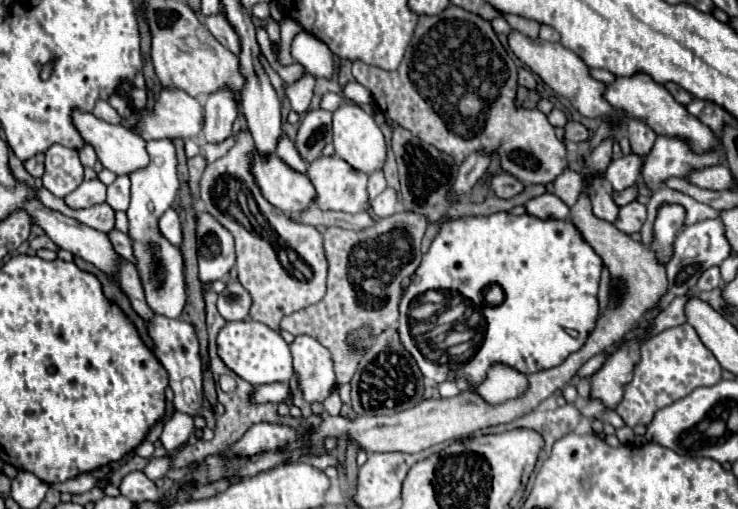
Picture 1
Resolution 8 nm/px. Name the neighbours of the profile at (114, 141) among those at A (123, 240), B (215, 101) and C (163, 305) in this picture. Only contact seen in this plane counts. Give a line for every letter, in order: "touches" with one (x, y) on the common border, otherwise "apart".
A: apart
B: apart
C: touches (147, 164)

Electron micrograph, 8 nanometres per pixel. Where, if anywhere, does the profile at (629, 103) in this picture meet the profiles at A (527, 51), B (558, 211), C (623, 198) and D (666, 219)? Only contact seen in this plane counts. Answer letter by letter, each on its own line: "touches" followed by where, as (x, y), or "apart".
A: touches (605, 99)
B: apart
C: apart
D: apart

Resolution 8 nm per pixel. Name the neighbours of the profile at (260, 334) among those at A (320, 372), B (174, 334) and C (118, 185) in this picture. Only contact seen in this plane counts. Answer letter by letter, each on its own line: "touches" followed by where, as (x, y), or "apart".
A: touches (291, 359)
B: apart
C: apart

